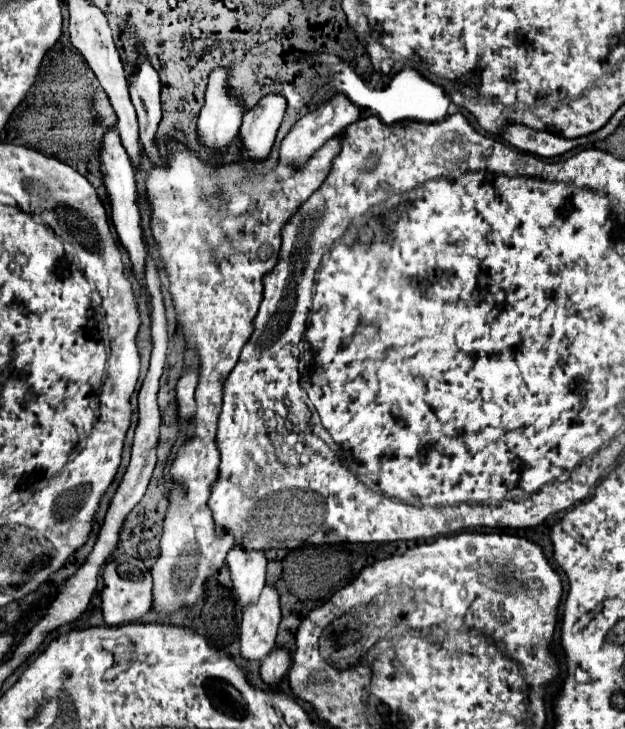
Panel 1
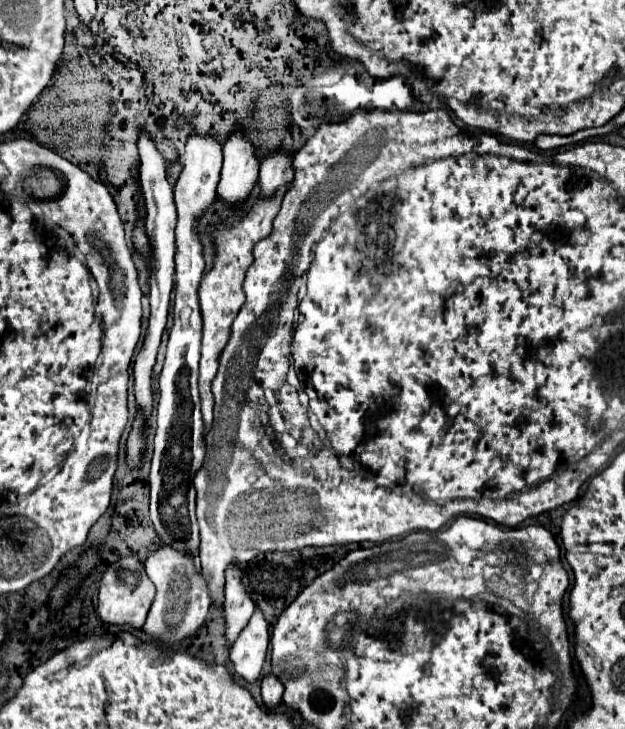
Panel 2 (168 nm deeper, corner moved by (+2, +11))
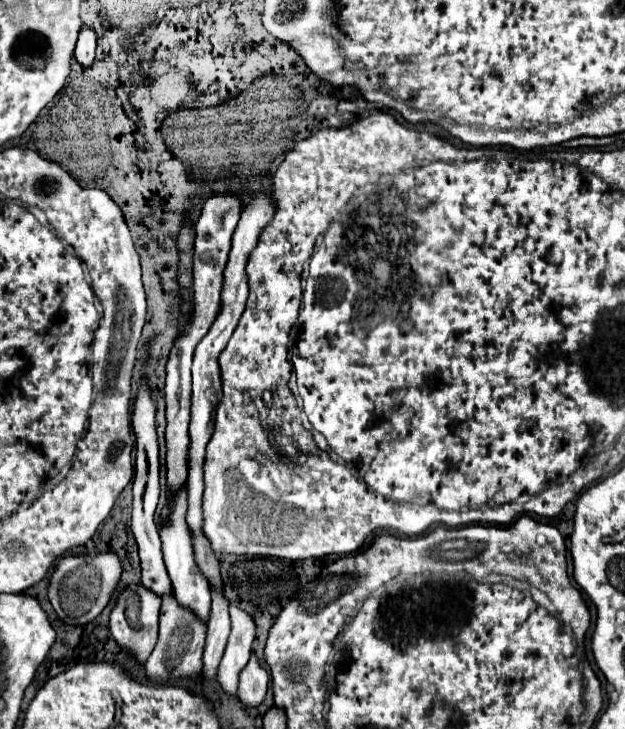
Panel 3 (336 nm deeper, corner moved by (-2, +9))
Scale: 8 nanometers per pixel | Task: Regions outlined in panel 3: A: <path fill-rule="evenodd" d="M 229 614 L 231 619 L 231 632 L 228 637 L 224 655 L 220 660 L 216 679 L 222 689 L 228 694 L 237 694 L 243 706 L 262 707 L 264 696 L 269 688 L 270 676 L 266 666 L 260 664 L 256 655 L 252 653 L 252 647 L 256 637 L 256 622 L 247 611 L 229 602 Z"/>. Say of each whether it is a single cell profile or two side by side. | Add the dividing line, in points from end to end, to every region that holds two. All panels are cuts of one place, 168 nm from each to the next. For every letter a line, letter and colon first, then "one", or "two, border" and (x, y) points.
A: two, border (252, 653), (238, 674), (237, 693)

